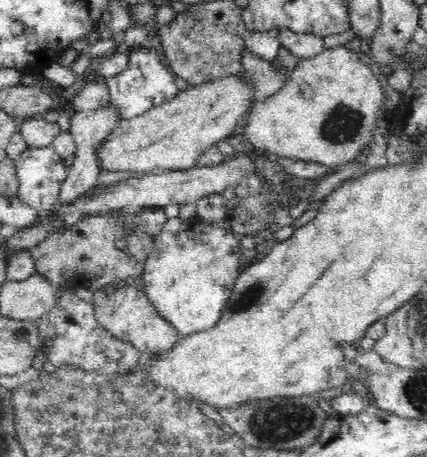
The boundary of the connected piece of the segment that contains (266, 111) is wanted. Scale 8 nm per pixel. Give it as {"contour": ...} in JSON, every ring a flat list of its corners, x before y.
{"contour":[[345,46,327,48,315,57,299,60,290,73,287,85,279,92,263,102,253,100,244,117,247,125,243,133,247,142,251,143,251,149,261,149,267,156,320,163,335,171,364,156,369,143,373,140,371,137,375,133,375,125,380,122,377,119,381,119,379,114,384,101,379,74,371,66,361,61,353,50]]}

